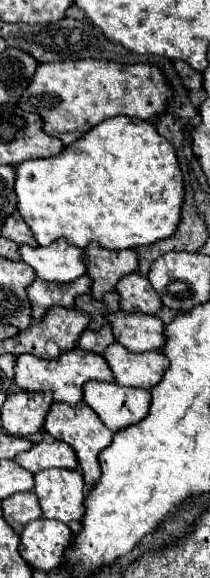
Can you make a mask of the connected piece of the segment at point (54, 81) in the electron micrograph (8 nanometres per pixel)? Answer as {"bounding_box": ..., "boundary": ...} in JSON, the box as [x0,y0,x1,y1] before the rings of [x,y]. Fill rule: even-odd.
{"bounding_box":[19,59,171,145],"boundary":[[[79,59],[37,65],[19,105],[43,119],[43,131],[47,135],[69,145],[97,123],[115,115],[155,119],[165,111],[169,97],[171,89],[157,65],[119,65],[113,61]]]}

